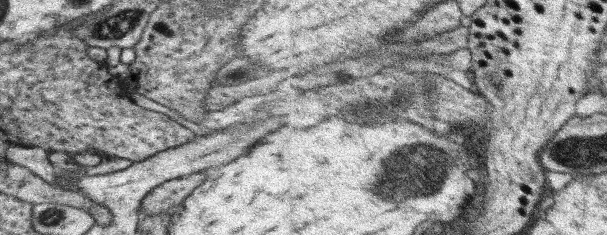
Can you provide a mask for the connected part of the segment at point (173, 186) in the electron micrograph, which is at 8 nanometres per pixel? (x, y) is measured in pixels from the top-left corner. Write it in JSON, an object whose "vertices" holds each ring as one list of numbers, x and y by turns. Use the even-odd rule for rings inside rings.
{"vertices":[[197,172,163,182,161,185,154,187,140,203,139,219,178,207,184,197,189,195,190,191,195,189,206,176,203,172]]}

